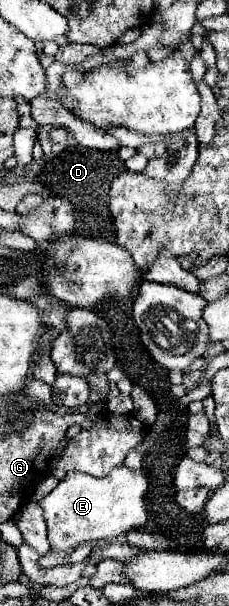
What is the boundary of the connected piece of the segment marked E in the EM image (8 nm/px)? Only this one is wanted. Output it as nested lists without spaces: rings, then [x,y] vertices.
[[[125,465],[113,469],[107,477],[91,477],[85,473],[67,473],[59,485],[39,501],[43,517],[47,523],[49,543],[57,551],[69,551],[83,543],[93,543],[99,539],[113,539],[121,533],[145,525],[145,493],[149,481],[143,473],[135,473]]]

